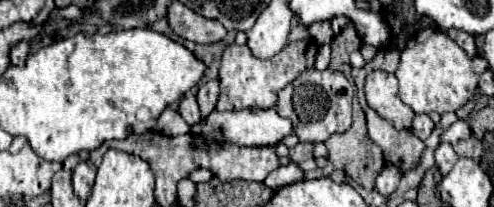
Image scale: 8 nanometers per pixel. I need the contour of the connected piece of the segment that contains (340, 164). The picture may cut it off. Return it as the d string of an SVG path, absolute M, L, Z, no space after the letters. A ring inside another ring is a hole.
M354 99L352 125L350 125L350 129L344 131L344 133L330 135L330 137L326 139L326 147L328 147L328 165L326 165L324 169L316 169L314 177L330 175L334 169L342 169L342 171L346 171L358 185L362 185L364 189L368 189L368 191L374 189L374 181L376 181L378 173L382 171L382 149L380 149L374 141L370 141L370 137L368 137L364 111L362 111L362 107L358 105L358 99ZM364 135L366 135L366 143L364 143ZM364 161L366 161L366 165L364 165Z

